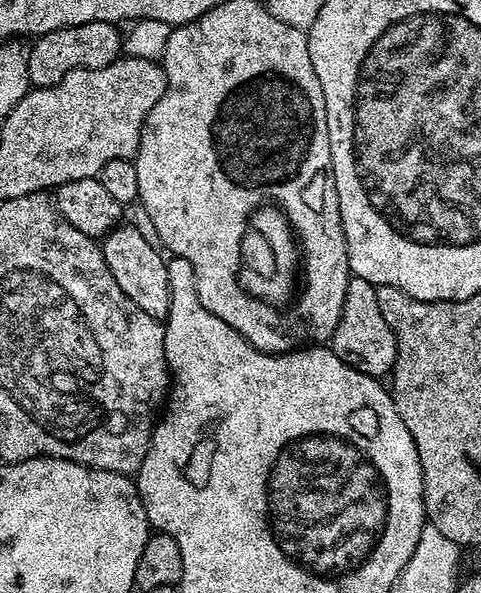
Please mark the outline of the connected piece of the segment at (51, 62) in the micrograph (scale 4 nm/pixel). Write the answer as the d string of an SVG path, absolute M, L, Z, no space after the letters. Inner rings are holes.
M88 22L40 35L29 50L29 85L53 86L72 70L98 70L117 61L123 50L123 34L112 22Z

